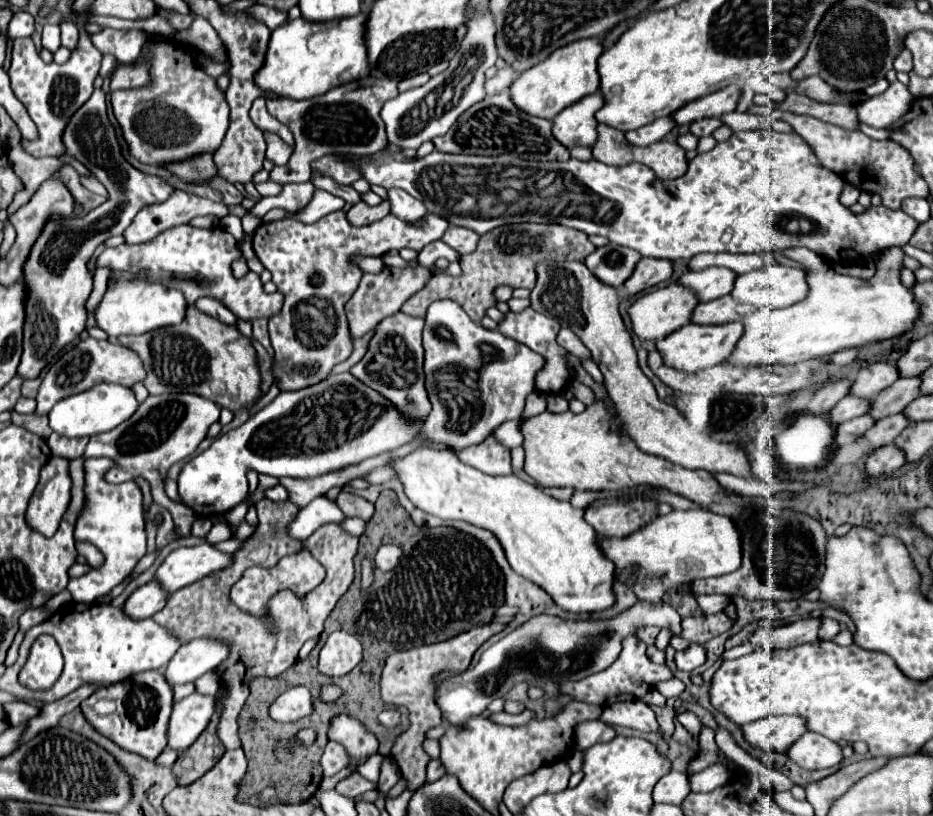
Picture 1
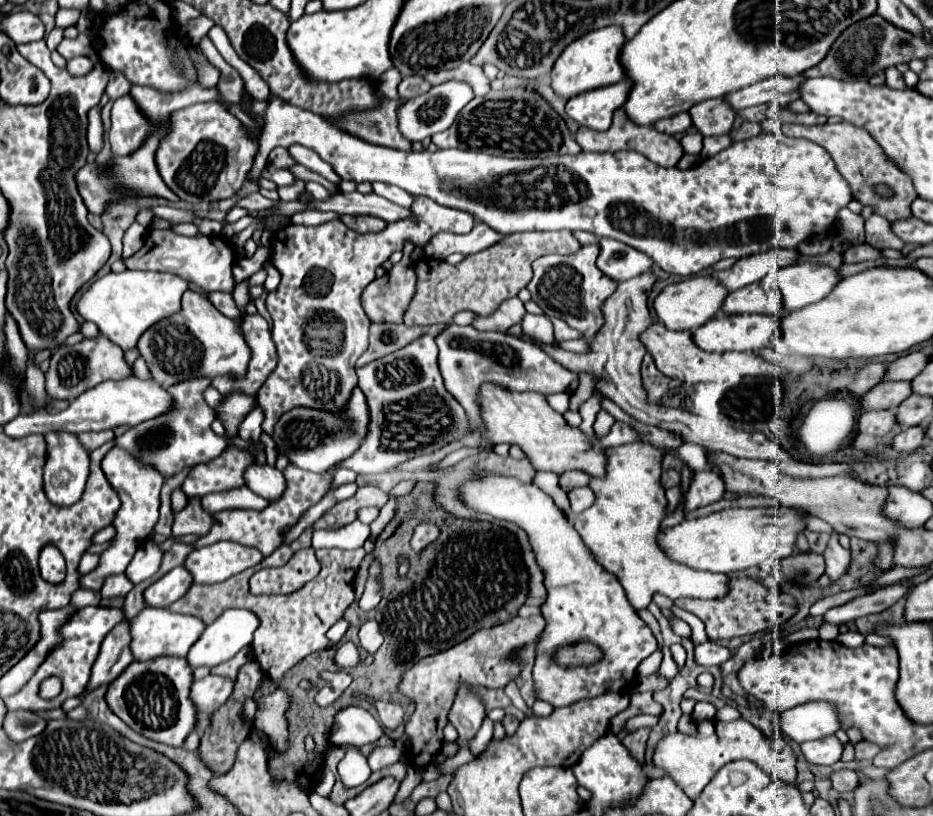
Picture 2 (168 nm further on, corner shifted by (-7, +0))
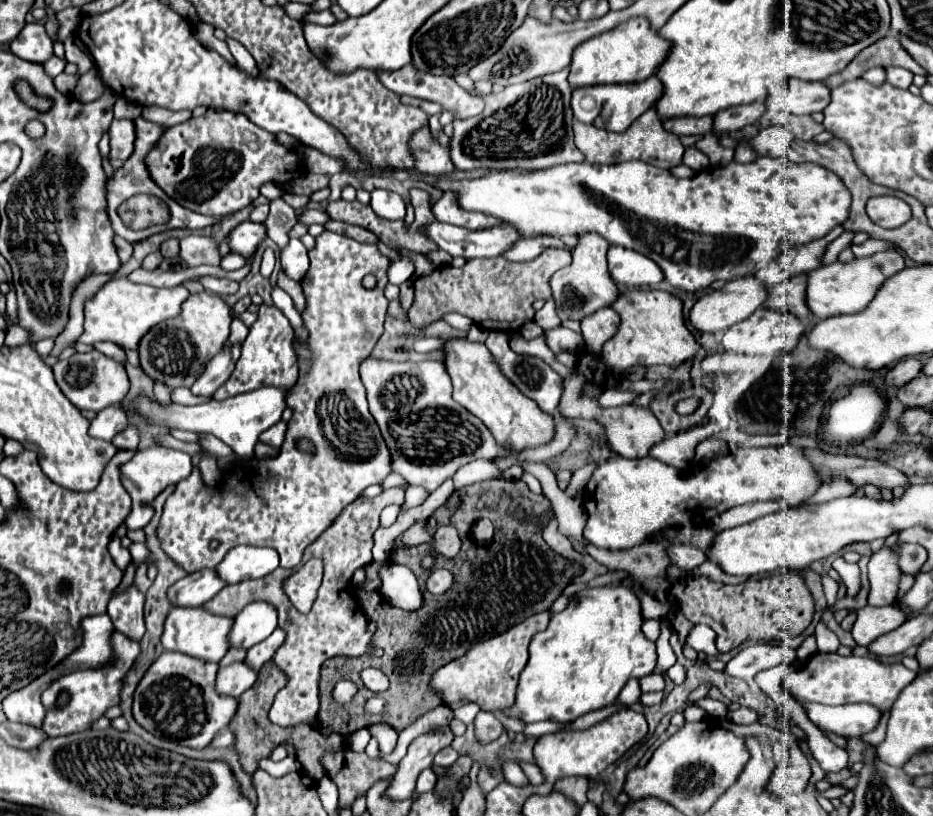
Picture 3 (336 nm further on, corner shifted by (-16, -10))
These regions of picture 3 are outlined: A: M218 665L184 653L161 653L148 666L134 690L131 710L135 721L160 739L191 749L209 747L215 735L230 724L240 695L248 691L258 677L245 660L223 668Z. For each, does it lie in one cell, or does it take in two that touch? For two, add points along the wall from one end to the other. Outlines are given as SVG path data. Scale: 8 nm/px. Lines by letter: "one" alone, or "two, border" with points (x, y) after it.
A: two, border (219, 668), (214, 679), (214, 689), (222, 695), (230, 695), (237, 699)

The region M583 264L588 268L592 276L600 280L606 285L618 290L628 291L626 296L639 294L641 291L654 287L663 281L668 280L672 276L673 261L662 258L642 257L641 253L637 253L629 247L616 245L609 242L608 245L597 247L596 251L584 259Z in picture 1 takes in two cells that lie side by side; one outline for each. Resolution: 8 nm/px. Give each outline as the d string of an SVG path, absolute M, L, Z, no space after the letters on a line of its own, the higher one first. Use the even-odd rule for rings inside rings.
M609 242L608 245L597 247L596 251L584 259L583 264L594 278L620 290L634 273L641 258L641 253Z
M642 257L636 264L631 277L626 280L622 289L626 296L639 294L641 291L654 287L672 276L673 261L662 258Z

